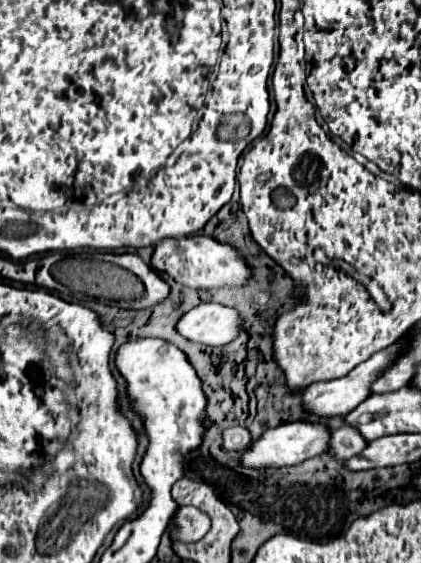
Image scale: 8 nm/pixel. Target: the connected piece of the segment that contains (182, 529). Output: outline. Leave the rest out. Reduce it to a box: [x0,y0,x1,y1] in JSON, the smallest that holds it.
[176,506,210,542]

